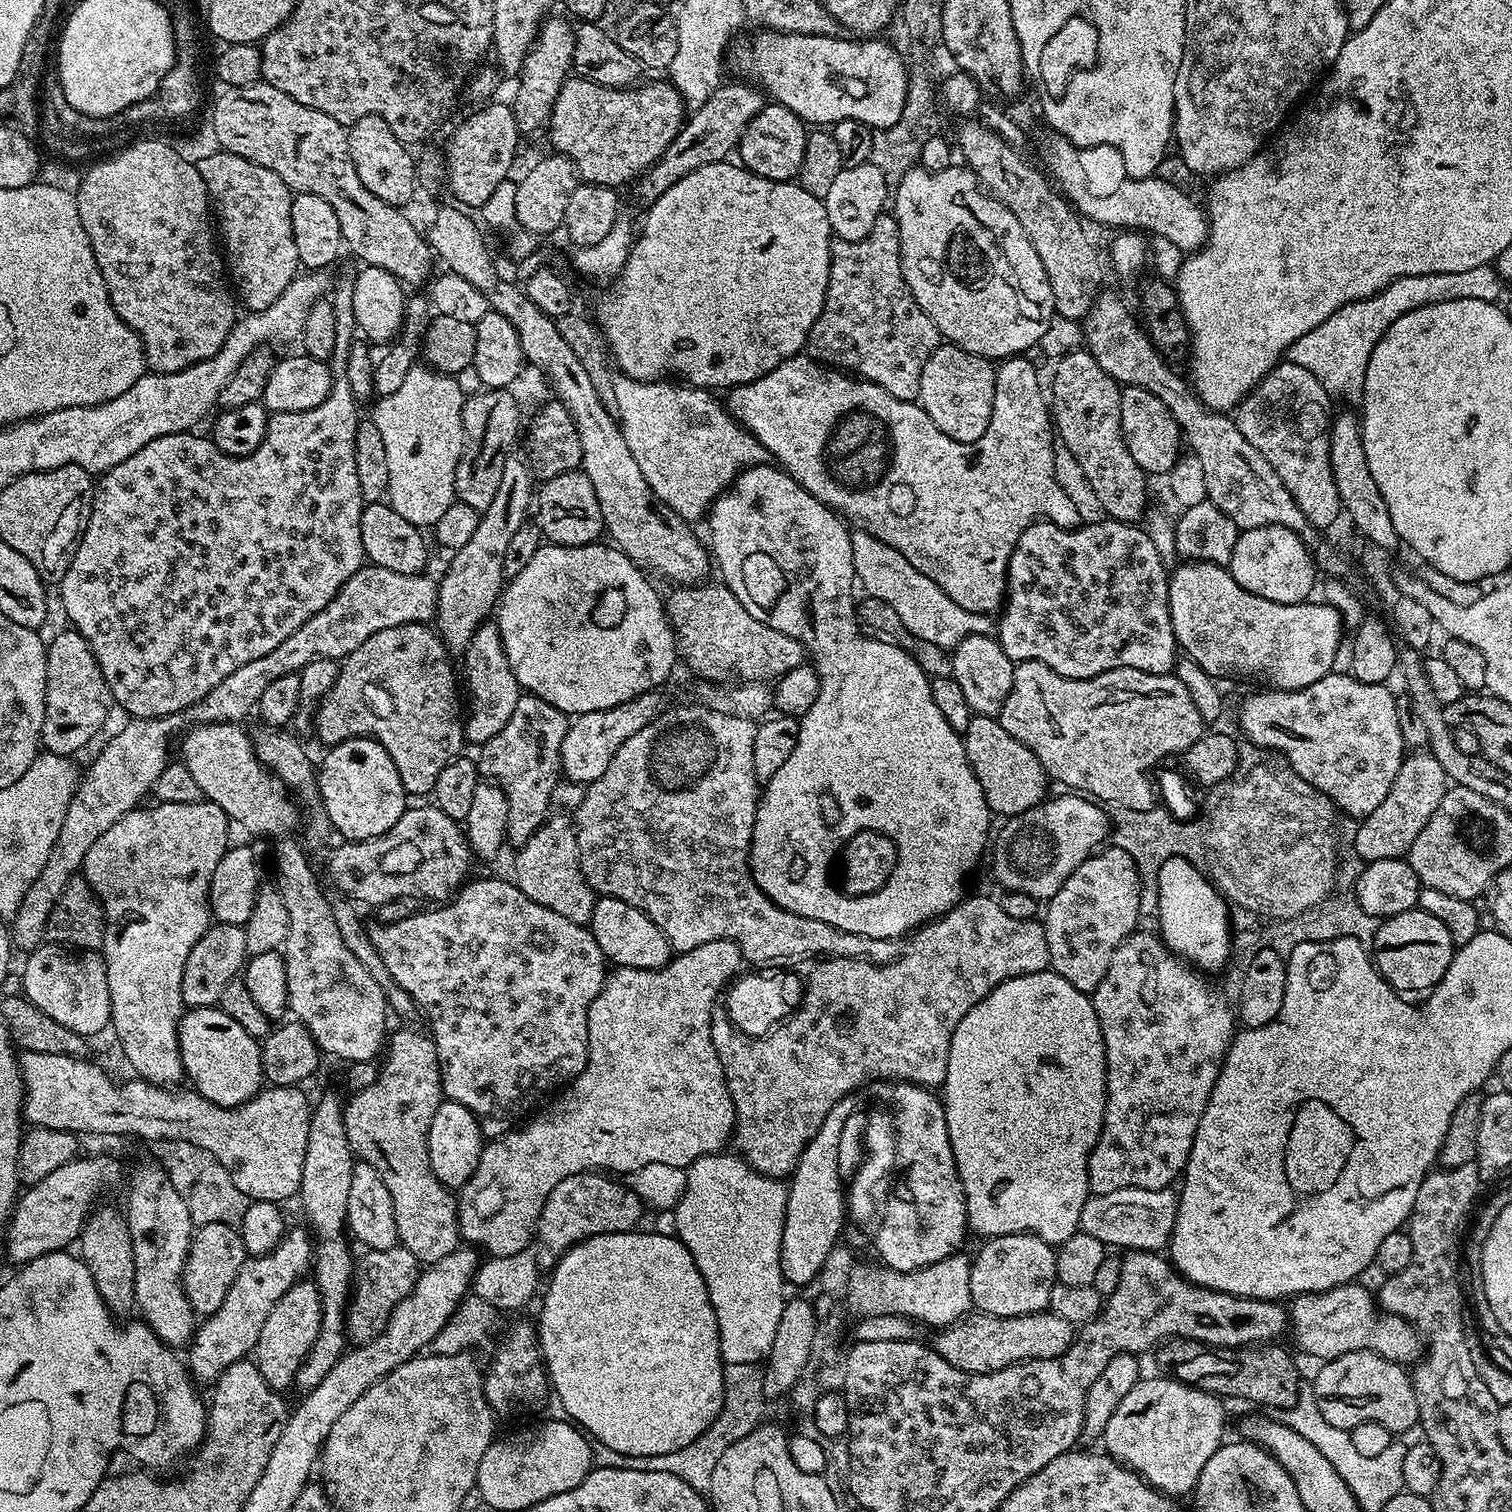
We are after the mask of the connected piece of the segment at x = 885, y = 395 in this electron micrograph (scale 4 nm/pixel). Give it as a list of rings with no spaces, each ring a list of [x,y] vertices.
[[[807,354],[791,356],[786,362],[770,370],[770,374],[731,389],[727,393],[726,407],[736,419],[737,424],[741,424],[746,431],[754,434],[754,438],[758,438],[758,442],[767,450],[769,457],[779,462],[784,471],[798,481],[811,496],[827,504],[841,517],[849,521],[850,519],[857,520],[860,523],[857,525],[863,531],[869,532],[873,538],[880,540],[893,553],[904,556],[906,562],[910,562],[910,566],[918,570],[918,574],[926,574],[930,582],[946,590],[946,594],[950,594],[950,598],[954,598],[954,602],[958,602],[962,610],[996,614],[1006,603],[1008,563],[1012,557],[1012,551],[1016,549],[1018,538],[1037,518],[1060,518],[1056,516],[1072,516],[1076,512],[1075,502],[1068,497],[1067,490],[1056,481],[1056,452],[1052,449],[1054,425],[1050,415],[1050,404],[1046,399],[1045,389],[1044,392],[1040,389],[1040,376],[1036,373],[1035,366],[1027,360],[1028,358],[1024,354],[1010,356],[996,368],[994,410],[990,414],[990,426],[986,426],[986,434],[982,434],[978,442],[969,444],[954,442],[954,438],[942,434],[942,430],[934,426],[930,414],[926,414],[926,410],[921,408],[919,403],[894,398],[894,394],[882,390],[882,386],[873,384],[871,380],[853,378],[843,371],[821,364],[819,360],[813,360]]]

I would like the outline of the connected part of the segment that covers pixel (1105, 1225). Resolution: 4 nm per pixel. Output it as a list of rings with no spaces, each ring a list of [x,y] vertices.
[[[1171,1187],[1158,1190],[1127,1188],[1114,1190],[1114,1194],[1089,1195],[1082,1206],[1079,1231],[1098,1238],[1105,1246],[1112,1244],[1116,1250],[1137,1252],[1160,1252],[1169,1247],[1172,1231],[1176,1225],[1178,1196]]]

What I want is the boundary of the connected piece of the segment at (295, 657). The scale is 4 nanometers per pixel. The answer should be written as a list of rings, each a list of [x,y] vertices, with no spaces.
[[[369,563],[367,566],[359,568],[344,583],[342,590],[338,590],[338,594],[322,611],[314,614],[314,618],[307,620],[301,628],[294,630],[294,634],[290,634],[290,638],[286,638],[286,642],[282,642],[282,646],[278,646],[278,650],[274,650],[270,654],[262,654],[262,658],[254,658],[254,662],[246,662],[246,666],[234,670],[234,674],[230,674],[230,678],[222,678],[222,682],[218,682],[218,686],[214,686],[214,690],[210,690],[210,694],[206,694],[206,698],[199,700],[193,708],[188,708],[184,712],[175,712],[169,716],[129,719],[127,721],[129,724],[122,725],[105,742],[104,749],[93,758],[92,765],[85,772],[83,769],[76,786],[76,792],[70,798],[66,818],[62,818],[62,830],[58,830],[58,838],[54,838],[54,846],[50,846],[50,854],[46,858],[46,862],[38,870],[38,876],[30,882],[18,910],[10,917],[11,943],[19,951],[21,948],[24,954],[28,954],[41,946],[45,939],[44,931],[46,930],[46,922],[50,918],[50,910],[56,899],[60,897],[60,892],[65,884],[81,871],[86,850],[90,850],[90,846],[98,838],[102,838],[102,834],[106,834],[106,830],[110,830],[110,826],[114,826],[114,822],[118,822],[118,818],[122,818],[137,807],[143,801],[140,799],[144,795],[147,797],[151,793],[158,774],[162,774],[162,770],[170,762],[168,743],[171,742],[175,732],[177,734],[183,733],[189,726],[198,724],[242,722],[246,716],[253,715],[256,703],[262,698],[262,693],[269,688],[270,682],[274,682],[275,679],[282,678],[291,672],[299,674],[307,664],[318,658],[337,662],[343,661],[345,656],[358,650],[358,646],[362,646],[362,642],[366,642],[366,638],[370,638],[370,634],[378,634],[378,630],[390,630],[394,626],[402,626],[403,624],[423,624],[431,621],[436,615],[437,602],[438,584],[435,579],[431,580],[428,574],[419,576],[398,574],[394,570],[386,570],[379,568],[374,563]]]

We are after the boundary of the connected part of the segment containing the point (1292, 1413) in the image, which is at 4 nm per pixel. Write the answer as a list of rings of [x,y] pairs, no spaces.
[[[1308,1390],[1301,1391],[1300,1397],[1296,1399],[1296,1404],[1283,1413],[1282,1419],[1298,1434],[1302,1434],[1302,1438],[1306,1438],[1306,1442],[1318,1446],[1318,1450],[1322,1450],[1322,1454],[1326,1454],[1330,1466],[1334,1466],[1334,1470],[1338,1470],[1338,1474],[1342,1474],[1342,1478],[1350,1486],[1354,1498],[1360,1501],[1361,1509],[1379,1510],[1382,1506],[1386,1506],[1386,1502],[1390,1502],[1390,1498],[1394,1498],[1394,1494],[1405,1491],[1402,1462],[1406,1458],[1408,1449],[1403,1443],[1400,1445],[1400,1442],[1393,1442],[1390,1446],[1386,1446],[1386,1450],[1382,1454],[1377,1454],[1374,1458],[1365,1458],[1364,1455],[1358,1454],[1358,1450],[1354,1450],[1354,1442],[1350,1442],[1349,1429],[1330,1426],[1330,1422],[1326,1422],[1326,1418],[1322,1418],[1322,1410],[1318,1410],[1316,1398]]]

